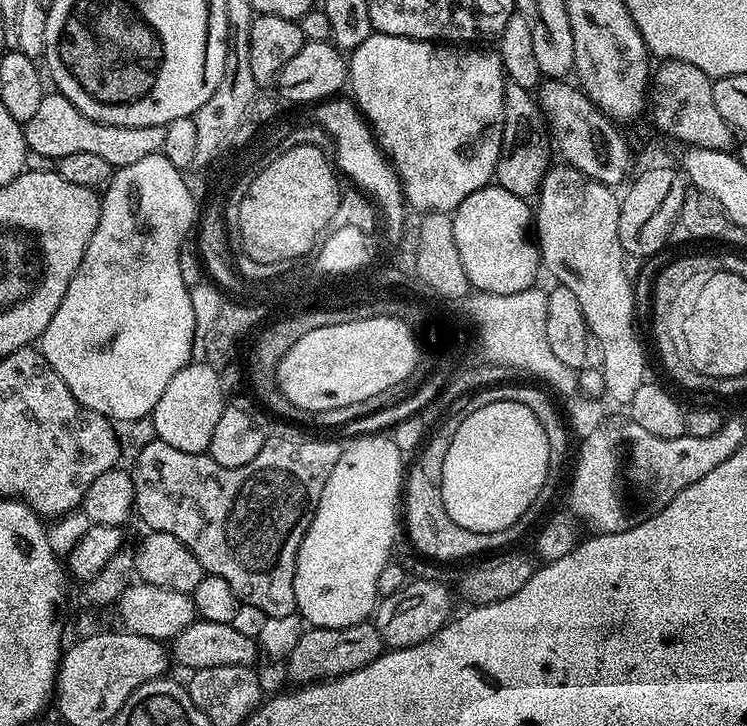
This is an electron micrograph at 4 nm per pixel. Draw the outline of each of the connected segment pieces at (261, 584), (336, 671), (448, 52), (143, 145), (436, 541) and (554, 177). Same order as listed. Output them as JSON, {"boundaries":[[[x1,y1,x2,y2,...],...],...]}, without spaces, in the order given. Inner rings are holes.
{"boundaries":[[[276,436,273,440,271,437,265,439,262,450,258,450,258,455,250,462,246,462,246,466,227,468,226,466,218,466,218,462,214,462,214,458,205,453,174,450,174,446,170,446,170,442,162,442,155,438,149,440,149,444,141,446,140,453,136,456,136,461,130,465,132,481,134,482,134,498,136,499,134,512,136,516,140,515,141,522,146,526,145,529,148,532,174,534,174,538,178,538,178,542,182,542,182,546,186,546,186,550,190,550,190,554,194,554,194,558,198,558,198,562,204,567,207,575,222,578,229,584,230,590,234,590,239,603,258,606,258,610,262,610,262,614,266,614,268,617,282,618,295,613,294,570,296,569,298,550,300,549,302,538,312,521,312,515,315,514,318,502,322,498,322,490,326,486,326,478,330,478,330,470,334,470,334,462,338,462,340,457,341,441,339,439,336,439,337,441,311,440,308,436]],[[365,622,346,626,345,628,314,628,305,627,294,650,288,654,288,676,293,685,303,686,322,680,333,680,365,668,374,662,386,650,383,638,378,634,375,623]],[[373,31,372,36,366,38,366,42,362,42,362,46,358,46,351,52,350,59,347,61,350,92,352,88,353,94,351,93,351,95,354,97,354,103,360,109,364,119,368,121,376,142,380,146,380,151,396,169,396,174,400,178,400,187,404,190,405,201,411,207,413,204,414,207,420,208,421,213,447,212,451,214,455,212,459,204,466,202,466,198,470,194,474,194,474,190,489,187,496,175,496,163,504,133,504,82,506,77,499,51,483,52,480,48,483,47,453,46,448,42,415,40,414,38,402,38,401,36,391,36]],[[55,90,42,98,38,111,22,127,33,157,45,156,49,162,55,162,66,154,99,154,104,161,110,162,113,170,130,166,130,162,139,162,141,158,150,158,155,152,163,152,166,142,164,126,106,126,94,122,94,118,86,118,74,102]],[[448,420,436,433,427,437,426,443,415,453,416,461,409,463,402,489,402,524,408,527,408,540,424,556,432,560,464,560,479,552,492,552,495,548,507,549,528,528,528,516,518,518,501,532,466,532,450,518,442,498,442,462,446,462,446,450,456,433,457,421],[428,444,428,445,427,445]],[[567,166,549,167,543,182,540,183,538,199,534,204,534,232,537,247,540,249,541,263,561,287,573,291,578,299,593,341,600,343,598,367,604,379,604,392,616,404,631,405,638,386,646,382,644,376,644,348,636,337,636,324,632,321,632,311,636,300,632,297,634,281,622,270,625,251,618,238,618,218,620,200,612,197,613,189,597,180,589,180,577,168]]]}

